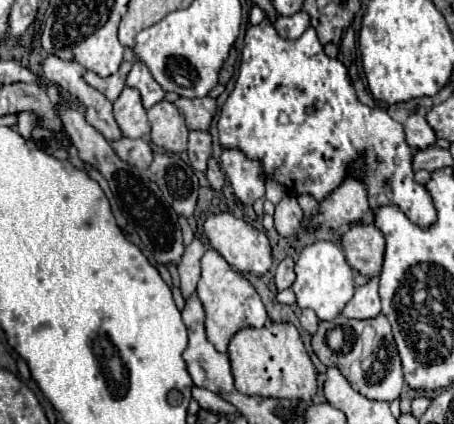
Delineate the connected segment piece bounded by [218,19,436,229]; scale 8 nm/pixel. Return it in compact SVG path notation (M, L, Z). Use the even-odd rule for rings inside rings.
M264 19L262 23L250 27L246 31L246 37L244 37L244 49L242 49L242 63L240 63L240 75L238 75L238 81L232 89L232 93L228 95L222 111L220 111L220 121L218 121L218 135L220 135L220 143L224 149L240 149L248 159L252 161L258 161L260 167L262 167L262 177L264 179L272 179L280 185L284 185L288 189L288 193L292 195L310 195L314 197L318 203L324 201L324 197L328 197L328 193L332 193L332 189L336 189L336 185L340 185L340 181L344 181L344 177L350 173L350 167L354 161L362 161L364 167L362 167L362 181L366 183L368 187L368 203L370 203L370 213L376 213L376 209L380 205L396 205L412 223L420 225L422 229L428 229L434 221L436 221L436 207L434 207L434 201L432 201L432 195L426 191L424 185L416 183L414 181L414 169L412 169L412 153L414 149L408 147L408 143L404 141L404 127L394 121L384 109L372 109L368 105L362 105L354 93L354 87L350 83L350 77L348 77L348 71L346 67L338 61L338 59L330 59L326 53L324 53L324 47L322 43L318 41L316 37L316 31L310 27L304 31L302 37L298 39L284 39L276 33L276 27L270 19Z

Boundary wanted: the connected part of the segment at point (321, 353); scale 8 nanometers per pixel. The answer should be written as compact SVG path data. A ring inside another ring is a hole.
M378 315L376 319L356 321L352 327L348 325L346 317L338 317L330 323L322 321L318 333L312 337L312 347L314 347L314 353L320 357L320 361L326 367L338 367L340 373L348 379L348 383L364 397L368 397L372 401L386 401L386 403L400 397L400 391L404 385L404 375L402 375L402 365L400 365L394 337L390 333L390 325L384 315ZM338 325L342 327L342 331L346 329L346 333L344 333L340 349L334 351L334 349L330 349L326 337ZM348 345L352 345L352 347L348 347Z

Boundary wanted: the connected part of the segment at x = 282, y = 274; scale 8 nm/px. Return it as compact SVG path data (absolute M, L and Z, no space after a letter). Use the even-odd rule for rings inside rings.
M286 257L284 261L280 261L280 265L276 269L276 277L274 277L278 291L288 289L294 283L294 277L296 277L294 275L294 261L292 261L292 257Z

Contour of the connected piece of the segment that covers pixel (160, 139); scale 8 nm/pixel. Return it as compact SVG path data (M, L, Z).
M166 99L156 103L148 111L148 121L152 125L150 139L154 145L164 147L170 153L182 153L188 145L188 127L184 123L184 115L176 109L174 103Z

